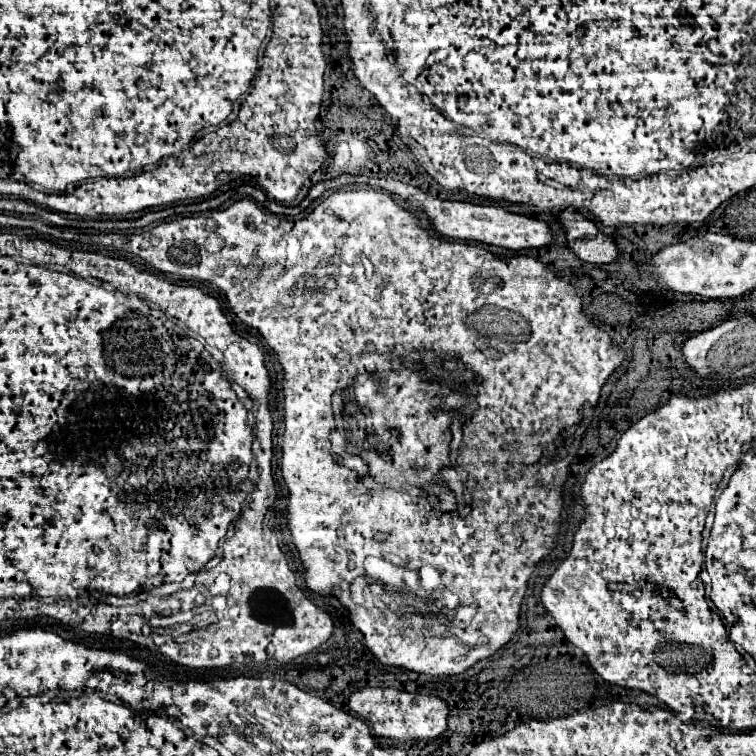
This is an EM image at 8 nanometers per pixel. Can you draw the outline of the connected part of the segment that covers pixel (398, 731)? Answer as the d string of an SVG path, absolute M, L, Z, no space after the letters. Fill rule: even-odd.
M363 688L351 694L349 708L371 722L373 732L377 736L387 736L395 740L411 740L411 738L437 738L447 728L447 704L431 694L409 694L393 688Z

